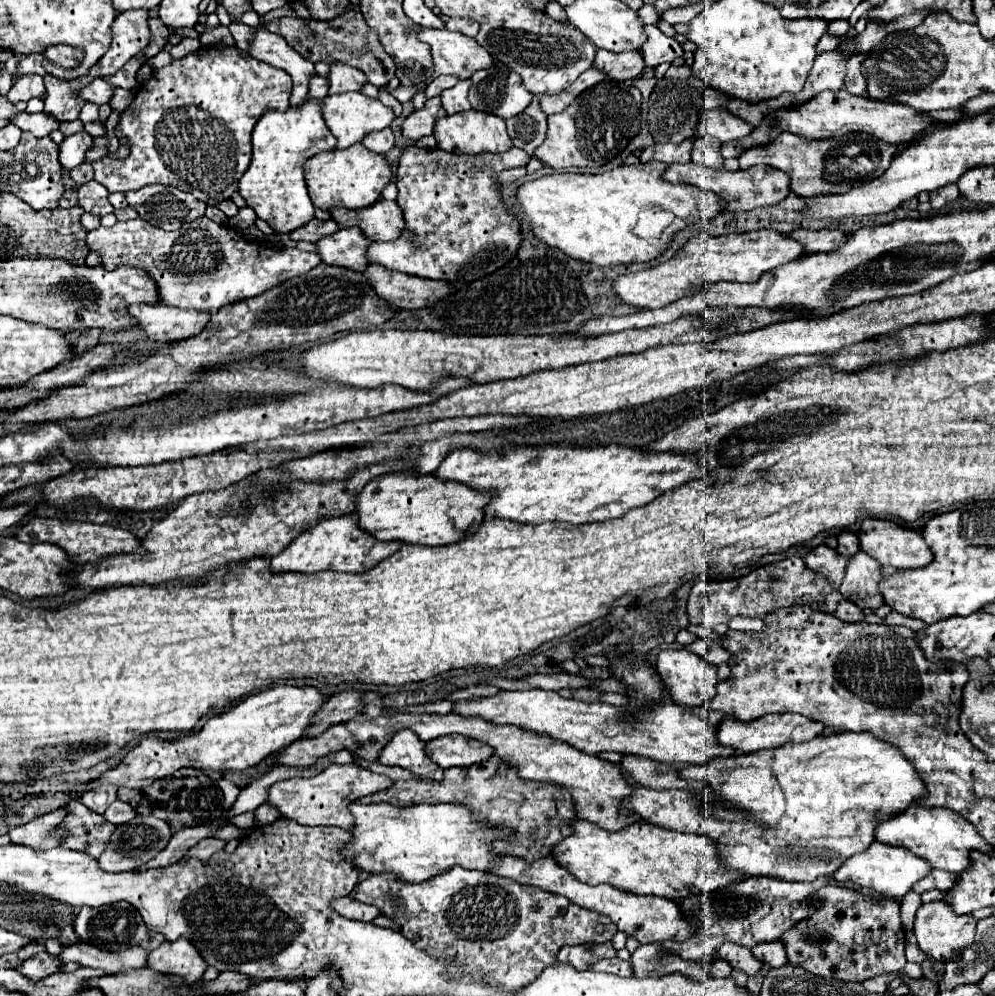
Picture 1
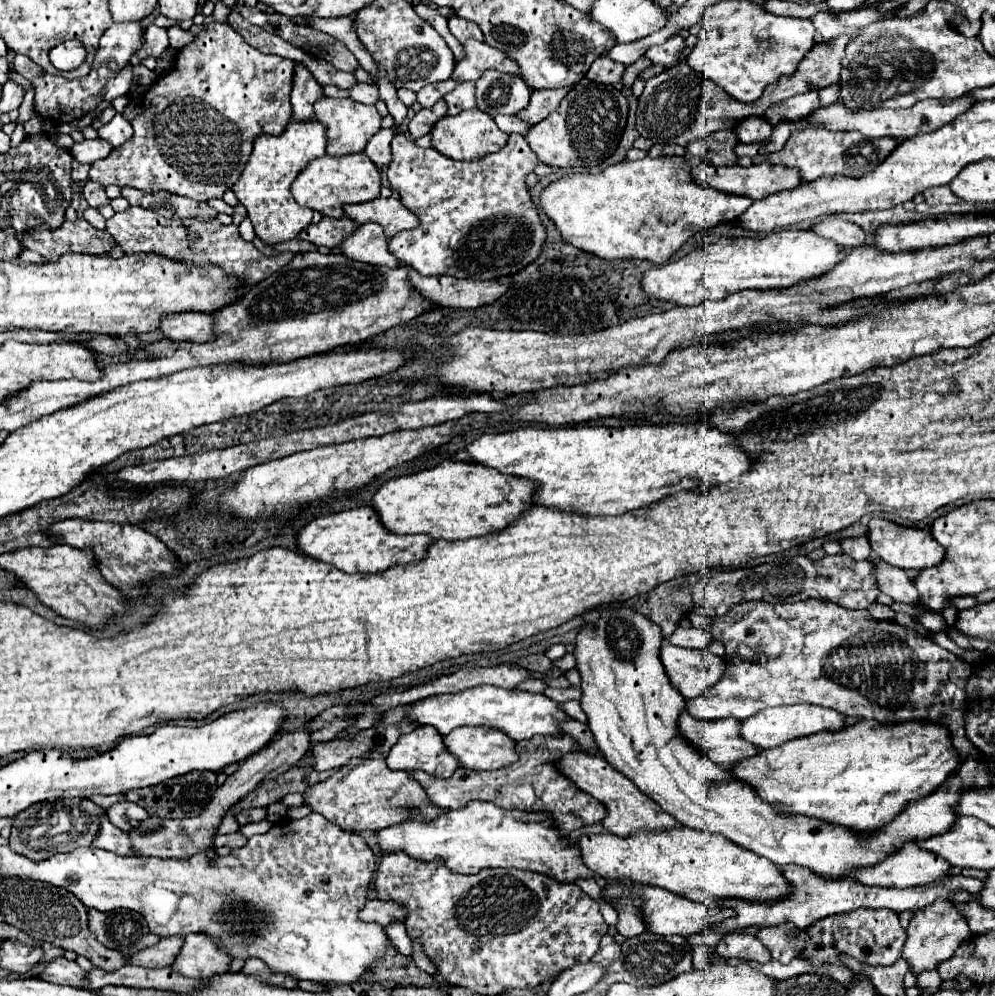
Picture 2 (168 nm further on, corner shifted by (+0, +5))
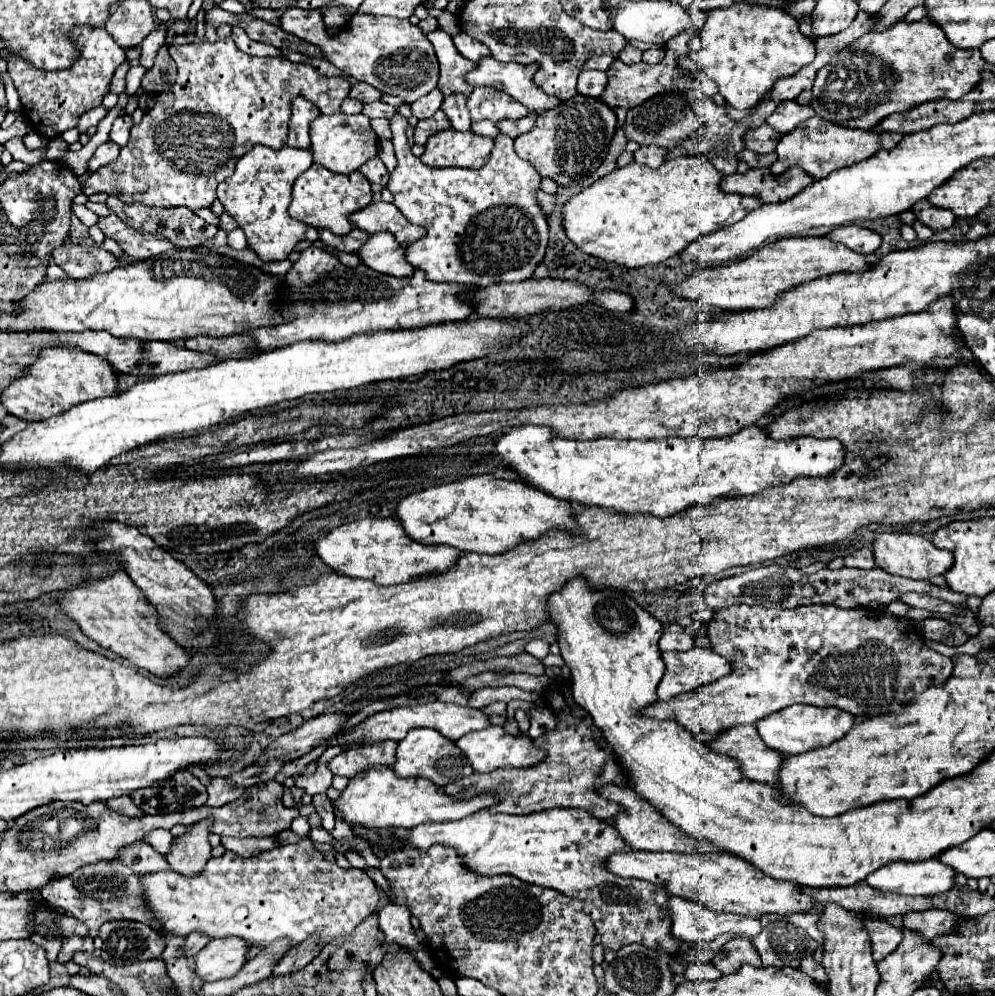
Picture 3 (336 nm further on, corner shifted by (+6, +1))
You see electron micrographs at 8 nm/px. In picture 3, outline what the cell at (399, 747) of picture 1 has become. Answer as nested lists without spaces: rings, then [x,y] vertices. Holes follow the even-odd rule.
[[[412,728],[408,736],[398,744],[396,758],[398,760],[392,766],[396,774],[400,774],[402,778],[408,778],[408,776],[430,778],[438,786],[446,786],[448,782],[456,782],[474,772],[472,764],[468,762],[468,758],[464,758],[462,750],[452,740],[444,738],[440,732],[430,728]]]

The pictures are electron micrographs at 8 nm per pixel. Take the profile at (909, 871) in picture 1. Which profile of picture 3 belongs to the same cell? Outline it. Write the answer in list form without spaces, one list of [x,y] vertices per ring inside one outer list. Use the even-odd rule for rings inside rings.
[[[934,858],[934,860],[924,860],[924,862],[892,862],[872,874],[868,874],[866,882],[884,892],[910,894],[910,896],[936,896],[936,894],[944,894],[952,886],[956,886],[954,878],[956,878],[956,872],[950,866],[944,866],[944,862],[940,862],[938,858]]]

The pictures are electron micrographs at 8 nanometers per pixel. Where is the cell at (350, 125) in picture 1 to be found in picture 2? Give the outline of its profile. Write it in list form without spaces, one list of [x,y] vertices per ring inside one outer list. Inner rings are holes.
[[[322,96],[318,102],[314,102],[314,114],[316,114],[316,120],[322,122],[328,130],[326,154],[330,154],[330,156],[344,156],[344,154],[364,150],[370,136],[374,136],[382,124],[382,116],[376,110],[376,106],[366,106],[362,102],[354,102],[352,98],[326,98],[326,96]]]

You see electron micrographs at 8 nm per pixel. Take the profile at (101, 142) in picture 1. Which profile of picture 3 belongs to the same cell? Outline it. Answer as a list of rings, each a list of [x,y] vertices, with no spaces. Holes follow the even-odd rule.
[[[120,116],[114,120],[112,130],[110,130],[110,140],[124,146],[130,138],[130,128],[132,128],[132,118],[130,116]]]

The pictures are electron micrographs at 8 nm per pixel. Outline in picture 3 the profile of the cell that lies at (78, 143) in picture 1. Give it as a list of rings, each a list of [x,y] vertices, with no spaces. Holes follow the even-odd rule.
[[[104,142],[96,152],[94,152],[94,156],[92,156],[92,160],[90,160],[90,172],[94,172],[94,170],[100,170],[102,166],[106,166],[106,164],[110,164],[110,162],[114,162],[116,158],[118,158],[118,152],[120,152],[120,146],[116,146],[116,142]]]

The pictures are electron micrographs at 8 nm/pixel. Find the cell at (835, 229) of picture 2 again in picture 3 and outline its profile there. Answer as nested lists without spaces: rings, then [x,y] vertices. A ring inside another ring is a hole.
[[[840,226],[836,230],[832,230],[830,234],[826,234],[830,240],[836,242],[844,242],[850,250],[856,250],[860,254],[872,254],[878,250],[878,246],[882,244],[882,236],[870,228],[864,226]]]

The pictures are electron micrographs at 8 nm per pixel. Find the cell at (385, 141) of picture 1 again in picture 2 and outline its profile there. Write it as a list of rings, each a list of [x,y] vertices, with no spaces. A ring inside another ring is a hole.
[[[382,128],[382,130],[378,130],[372,138],[370,138],[370,142],[366,144],[366,154],[368,154],[368,158],[378,166],[378,168],[382,168],[382,166],[388,166],[390,164],[390,160],[392,160],[392,156],[390,156],[390,142],[392,142],[392,138],[394,138],[394,130],[392,128]]]

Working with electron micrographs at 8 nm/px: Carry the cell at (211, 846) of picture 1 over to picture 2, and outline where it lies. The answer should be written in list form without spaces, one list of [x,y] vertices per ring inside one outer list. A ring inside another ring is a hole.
[[[224,834],[224,836],[216,836],[214,840],[214,846],[230,846],[230,848],[238,848],[238,846],[244,846],[246,844],[246,838],[242,834]]]

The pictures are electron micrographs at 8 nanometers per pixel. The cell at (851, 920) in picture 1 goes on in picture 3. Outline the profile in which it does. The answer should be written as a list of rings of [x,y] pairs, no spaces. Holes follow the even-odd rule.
[[[868,918],[864,922],[864,928],[872,938],[872,952],[874,952],[876,962],[892,954],[898,948],[898,944],[902,942],[902,930],[890,926],[882,918]]]

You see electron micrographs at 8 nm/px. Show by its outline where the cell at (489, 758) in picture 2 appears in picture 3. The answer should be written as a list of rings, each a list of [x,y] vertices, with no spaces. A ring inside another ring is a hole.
[[[488,726],[484,730],[470,732],[470,734],[462,736],[460,740],[456,740],[456,746],[468,756],[468,760],[472,762],[472,768],[476,772],[492,772],[496,768],[528,768],[546,758],[544,750],[536,748],[528,734],[512,736],[512,734],[504,732],[502,726]]]

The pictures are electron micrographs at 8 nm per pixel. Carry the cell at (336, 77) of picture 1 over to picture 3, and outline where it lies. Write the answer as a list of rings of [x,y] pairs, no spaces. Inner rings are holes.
[[[372,102],[372,104],[364,104],[362,114],[368,118],[392,118],[392,114],[396,114],[396,108],[386,102]]]

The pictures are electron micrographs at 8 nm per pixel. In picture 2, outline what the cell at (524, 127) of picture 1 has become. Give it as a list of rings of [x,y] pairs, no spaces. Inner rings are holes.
[[[516,114],[514,116],[494,116],[494,122],[506,134],[522,134],[524,136],[532,128],[532,124],[522,122]]]

